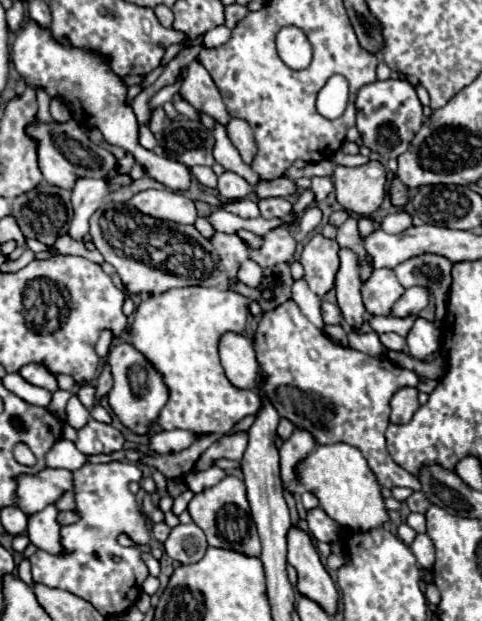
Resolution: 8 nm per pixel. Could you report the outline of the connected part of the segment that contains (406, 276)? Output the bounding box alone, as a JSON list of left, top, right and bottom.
[394,254,452,328]

